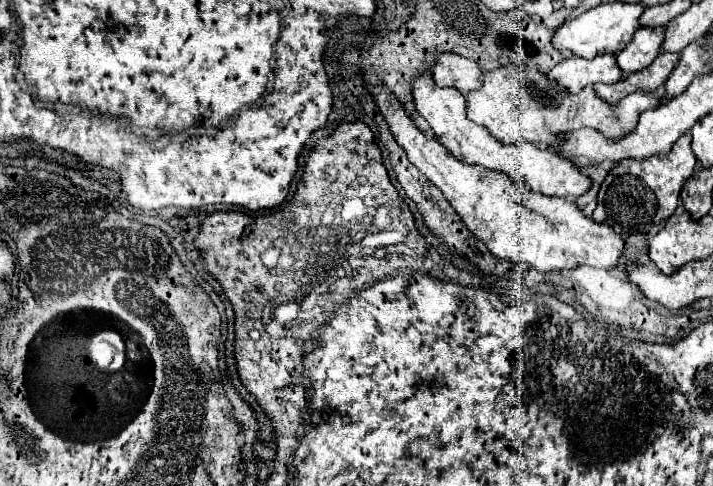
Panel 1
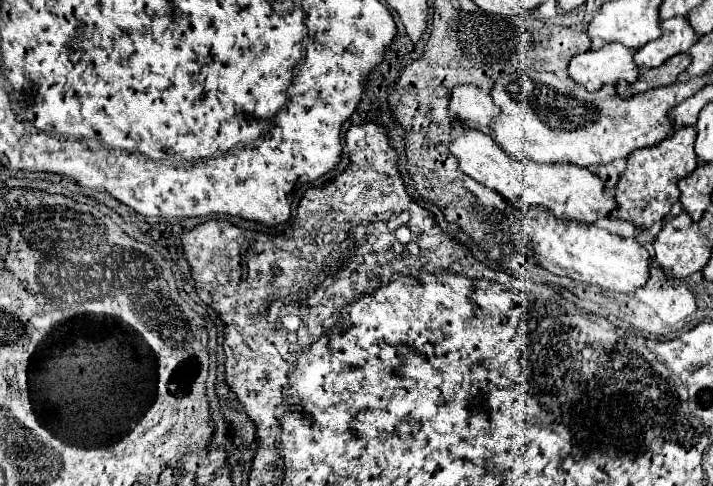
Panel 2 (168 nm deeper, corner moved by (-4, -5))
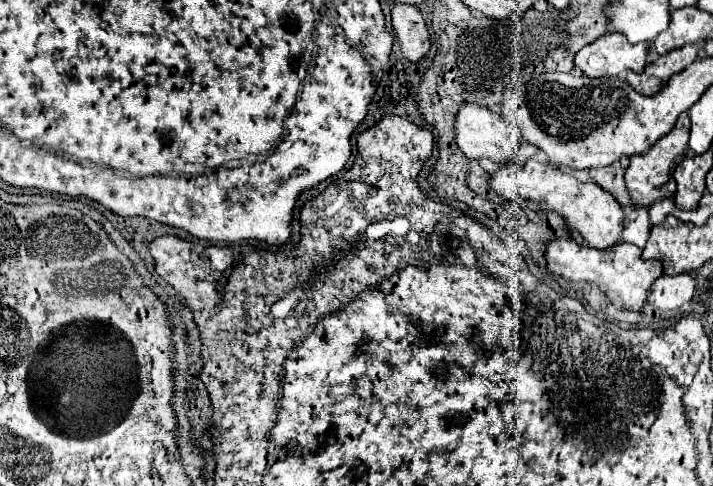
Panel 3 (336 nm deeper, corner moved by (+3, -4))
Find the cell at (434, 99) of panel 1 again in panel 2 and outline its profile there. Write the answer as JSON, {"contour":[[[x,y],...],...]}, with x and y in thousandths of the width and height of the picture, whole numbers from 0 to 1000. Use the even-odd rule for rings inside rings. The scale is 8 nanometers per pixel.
{"contour":[[[649,265],[633,294],[633,315],[644,327],[644,340],[652,360],[663,364],[669,377],[697,393],[732,436],[741,426],[764,426],[778,447],[792,455],[809,455],[832,463],[846,447],[854,447],[863,430],[863,409],[851,401],[846,372],[820,344],[795,340],[795,335],[750,335],[745,327],[725,331],[717,319],[705,315],[705,307],[686,282],[672,274],[669,265]]]}

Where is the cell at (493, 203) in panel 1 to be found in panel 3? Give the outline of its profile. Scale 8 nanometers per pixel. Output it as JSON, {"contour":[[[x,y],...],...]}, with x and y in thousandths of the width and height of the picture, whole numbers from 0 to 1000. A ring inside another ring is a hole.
{"contour":[[[777,490],[766,498],[766,539],[769,556],[785,572],[802,576],[802,580],[827,580],[836,584],[853,617],[875,638],[898,638],[906,621],[912,584],[928,564],[928,547],[923,535],[900,535],[900,514],[884,498],[861,502],[850,514],[827,510],[808,490]]]}

